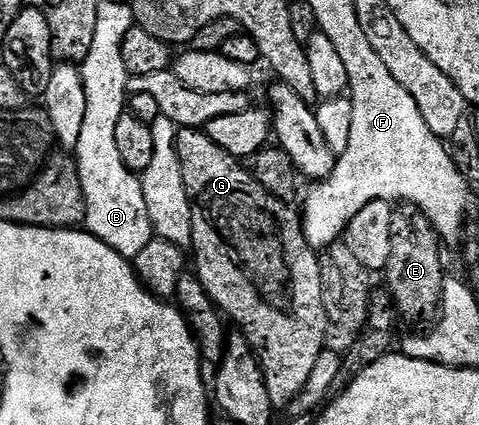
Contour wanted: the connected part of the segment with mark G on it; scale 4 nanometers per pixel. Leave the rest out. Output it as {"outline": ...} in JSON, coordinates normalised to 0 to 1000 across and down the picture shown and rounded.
{"outline":[[[378,299],[367,306],[365,344],[370,346],[372,374],[378,381],[378,412],[386,421],[390,456],[399,471],[399,513],[403,534],[399,536],[397,584],[407,586],[403,595],[403,640],[415,649],[420,666],[436,685],[445,713],[457,727],[457,734],[482,746],[493,755],[497,772],[511,788],[511,798],[522,807],[524,819],[532,824],[537,845],[549,866],[553,882],[553,911],[562,911],[562,939],[576,958],[603,958],[633,925],[637,901],[645,901],[645,882],[653,882],[653,864],[662,864],[662,845],[678,826],[683,809],[683,734],[678,732],[678,704],[674,701],[674,668],[670,666],[670,628],[666,626],[666,595],[645,572],[645,562],[633,541],[630,508],[610,485],[593,473],[580,473],[545,431],[537,431],[530,405],[516,398],[505,376],[478,365],[461,353],[426,306]]]}

